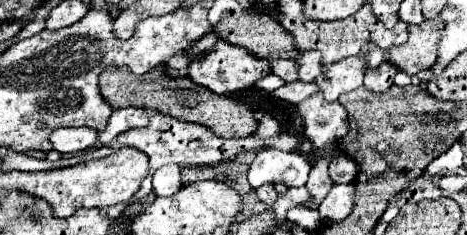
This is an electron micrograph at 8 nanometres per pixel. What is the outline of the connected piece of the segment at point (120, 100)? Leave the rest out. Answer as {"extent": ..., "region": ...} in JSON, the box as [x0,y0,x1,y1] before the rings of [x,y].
{"extent":[99,65,259,139],"region":[[[161,65],[147,75],[135,75],[127,67],[121,67],[121,69],[107,67],[99,77],[99,89],[105,101],[109,101],[113,109],[121,109],[121,107],[155,109],[159,113],[165,113],[183,121],[205,125],[213,129],[215,135],[227,137],[227,139],[249,137],[255,133],[259,125],[253,117],[253,111],[245,103],[233,101],[231,97],[225,97],[225,95],[215,95],[209,89],[203,89],[203,85],[195,85],[189,77],[179,75],[175,69],[167,65]]]}

